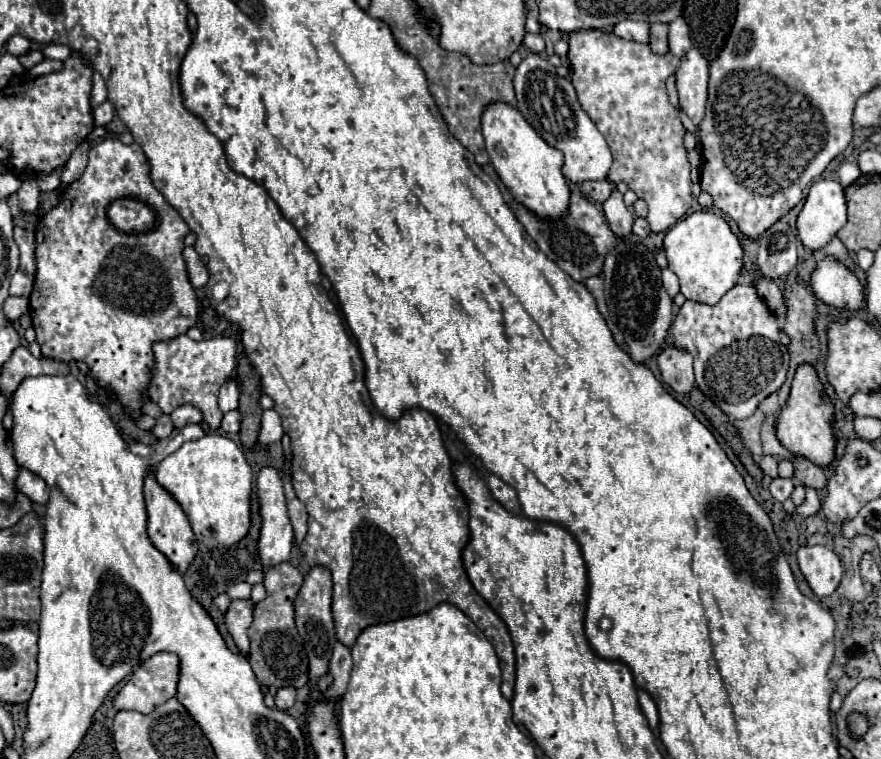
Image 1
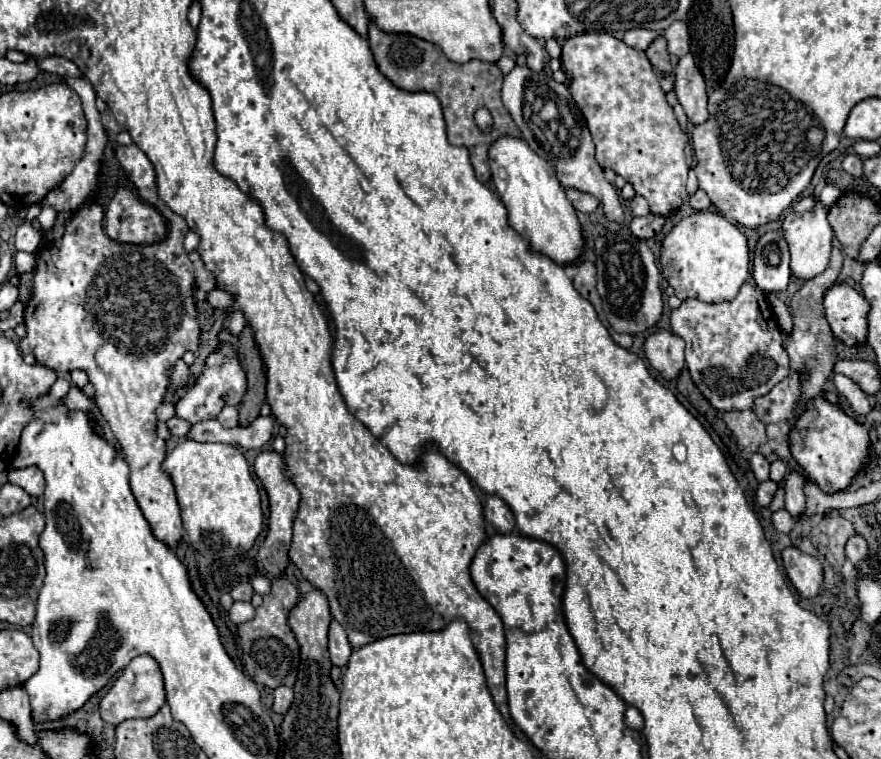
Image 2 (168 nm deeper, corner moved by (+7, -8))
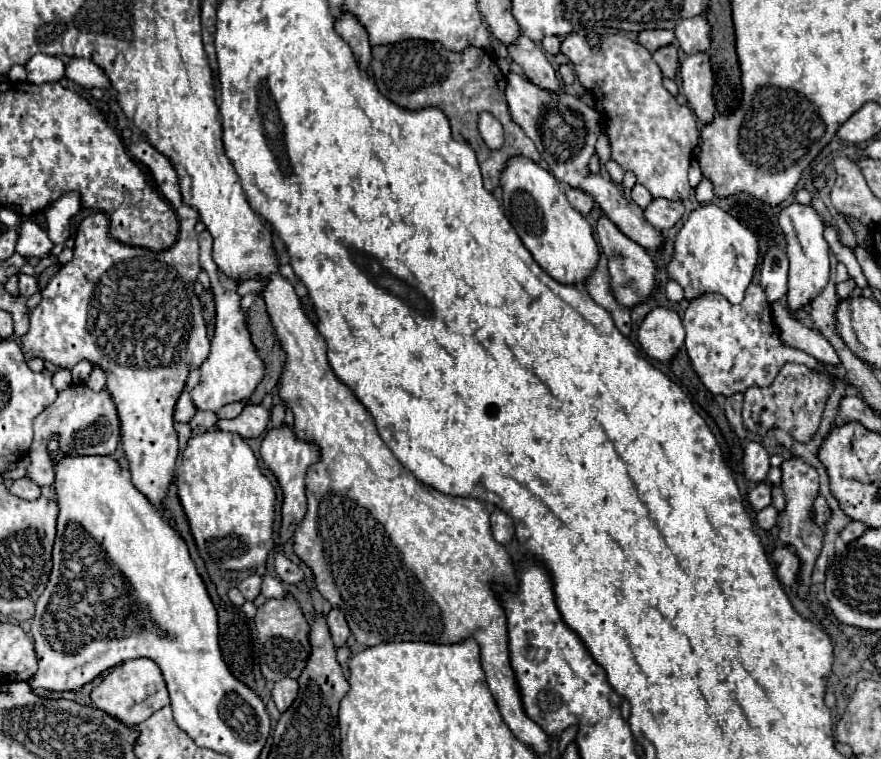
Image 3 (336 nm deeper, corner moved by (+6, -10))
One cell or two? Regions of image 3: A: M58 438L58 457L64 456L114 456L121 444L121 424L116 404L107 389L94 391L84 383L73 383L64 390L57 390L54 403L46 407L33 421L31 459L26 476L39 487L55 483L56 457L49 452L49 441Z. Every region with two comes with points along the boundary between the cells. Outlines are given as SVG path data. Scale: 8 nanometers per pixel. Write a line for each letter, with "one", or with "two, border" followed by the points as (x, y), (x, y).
A: one

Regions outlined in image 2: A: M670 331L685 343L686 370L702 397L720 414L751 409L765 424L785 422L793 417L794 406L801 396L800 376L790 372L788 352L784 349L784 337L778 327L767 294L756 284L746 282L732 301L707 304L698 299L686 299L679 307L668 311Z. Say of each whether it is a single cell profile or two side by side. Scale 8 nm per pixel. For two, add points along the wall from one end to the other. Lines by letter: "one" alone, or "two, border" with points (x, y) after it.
A: two, border (790, 373), (766, 394), (759, 396), (754, 401), (752, 410)

